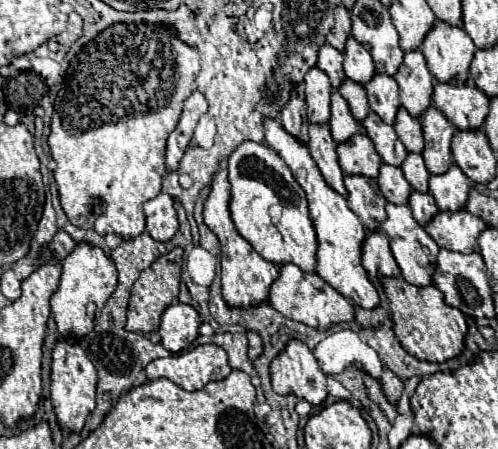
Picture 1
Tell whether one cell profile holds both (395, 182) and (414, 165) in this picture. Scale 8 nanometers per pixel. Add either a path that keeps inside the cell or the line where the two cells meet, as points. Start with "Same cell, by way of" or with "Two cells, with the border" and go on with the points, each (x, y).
Two cells, with the border (401, 167), (402, 172), (404, 173), (404, 178), (406, 178), (406, 180), (410, 183), (410, 186), (413, 188), (413, 191)

